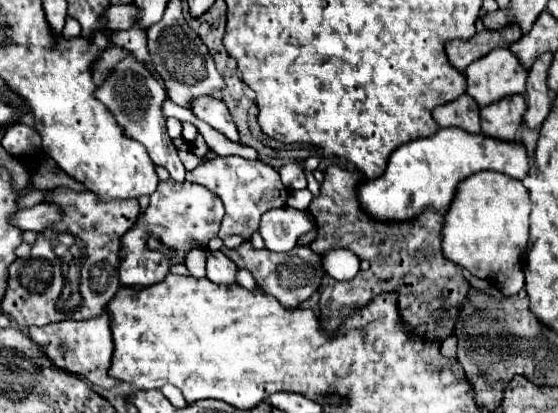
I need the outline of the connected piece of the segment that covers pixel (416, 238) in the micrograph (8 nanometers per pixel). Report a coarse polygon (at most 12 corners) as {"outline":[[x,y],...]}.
{"outline":[[328,166],[308,208],[322,254],[326,330],[394,290],[412,336],[444,340],[470,284],[442,256],[442,214],[374,220],[360,172]]}

